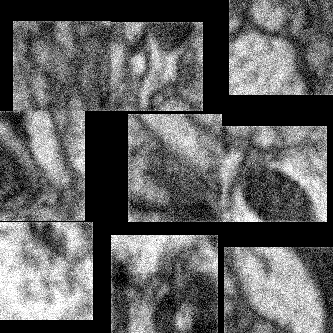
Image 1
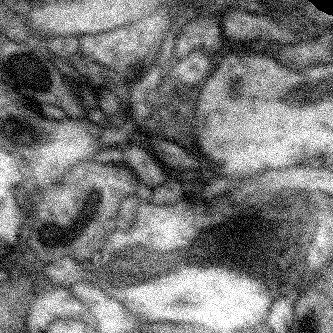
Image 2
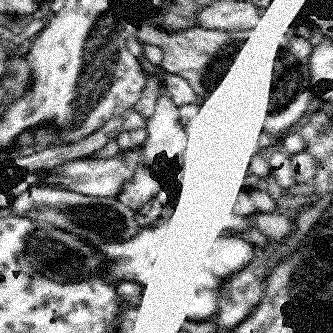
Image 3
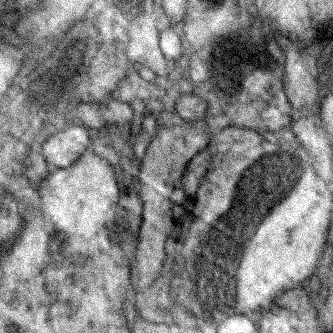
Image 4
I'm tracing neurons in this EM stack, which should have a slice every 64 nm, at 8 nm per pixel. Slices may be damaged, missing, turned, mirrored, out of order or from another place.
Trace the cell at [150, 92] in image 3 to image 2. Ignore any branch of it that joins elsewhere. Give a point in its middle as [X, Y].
[172, 190]

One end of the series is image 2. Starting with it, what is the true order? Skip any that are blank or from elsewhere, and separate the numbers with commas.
2, 1, 4, 3

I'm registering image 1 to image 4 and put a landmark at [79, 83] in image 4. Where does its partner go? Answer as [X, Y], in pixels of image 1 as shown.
[154, 189]

